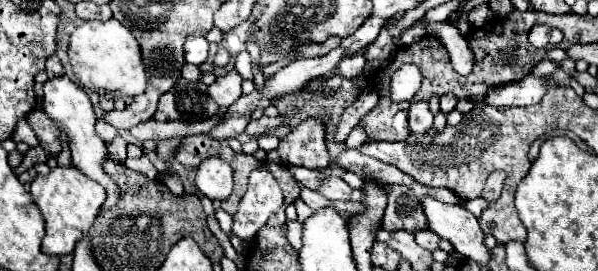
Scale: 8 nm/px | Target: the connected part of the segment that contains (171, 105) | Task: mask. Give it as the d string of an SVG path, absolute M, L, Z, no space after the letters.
M179 79L171 91L161 95L155 121L201 121L219 111L217 103L209 99L207 85L201 81Z

